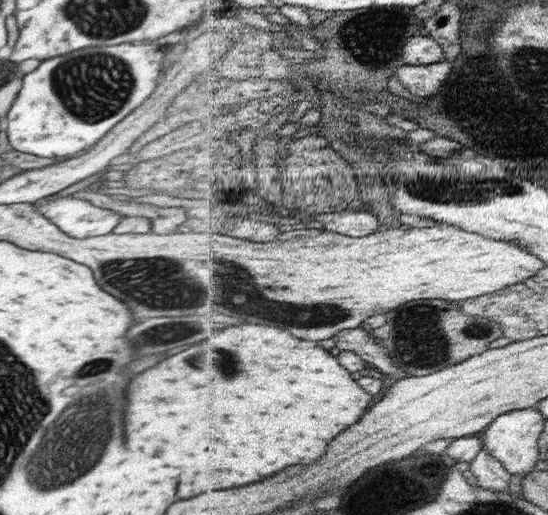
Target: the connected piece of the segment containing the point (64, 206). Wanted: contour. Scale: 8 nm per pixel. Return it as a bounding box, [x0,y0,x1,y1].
[36,200,122,239]

